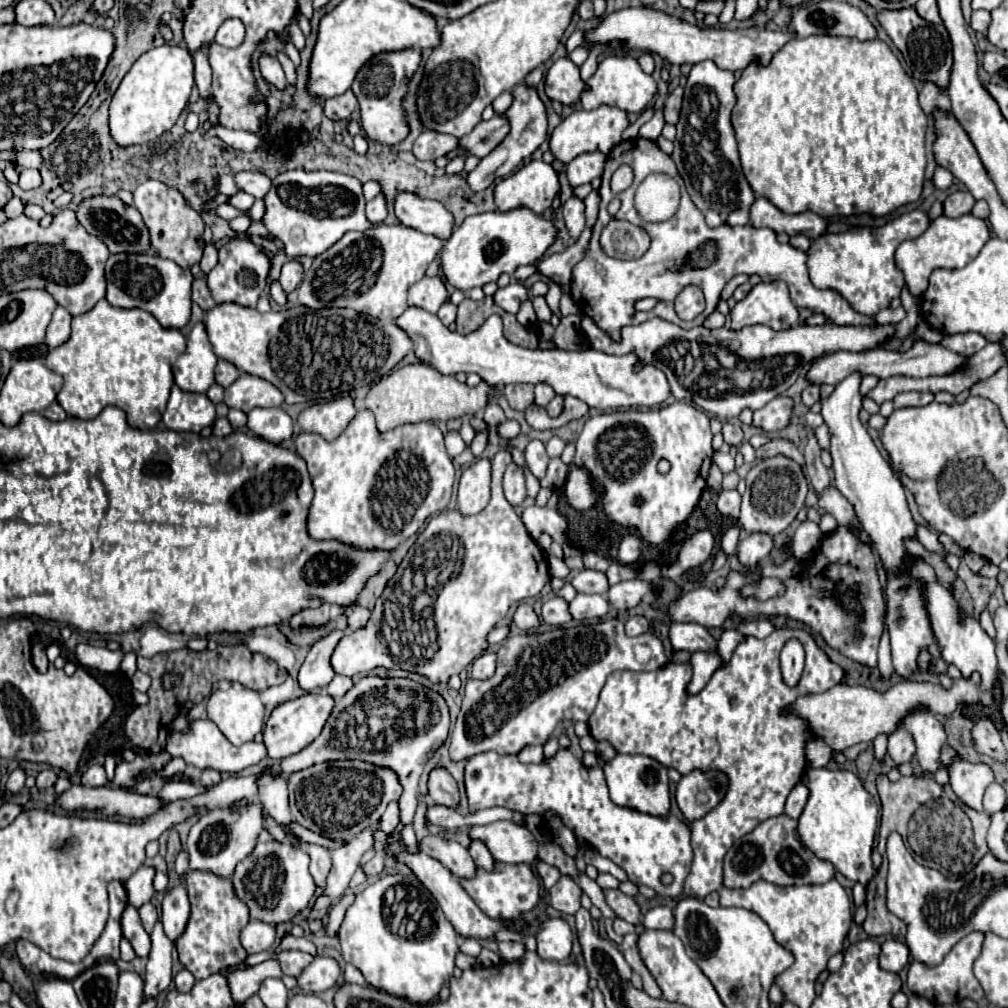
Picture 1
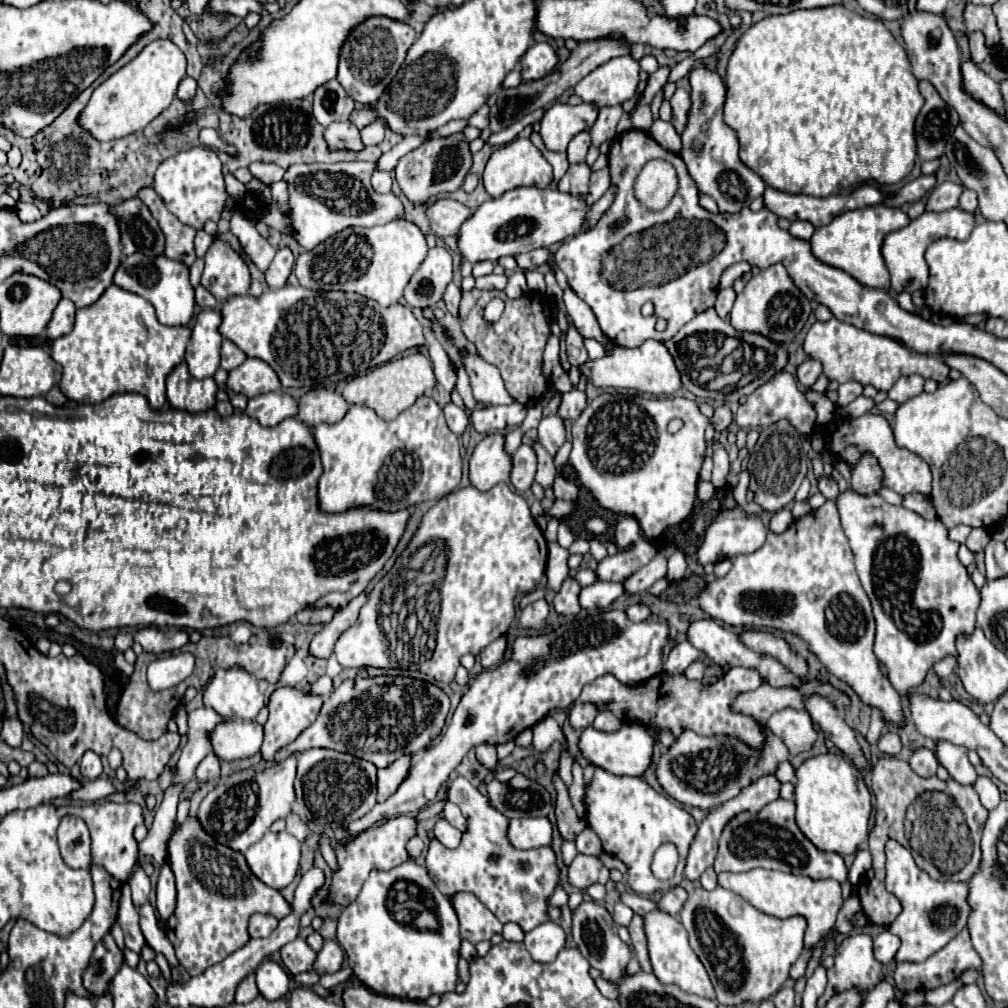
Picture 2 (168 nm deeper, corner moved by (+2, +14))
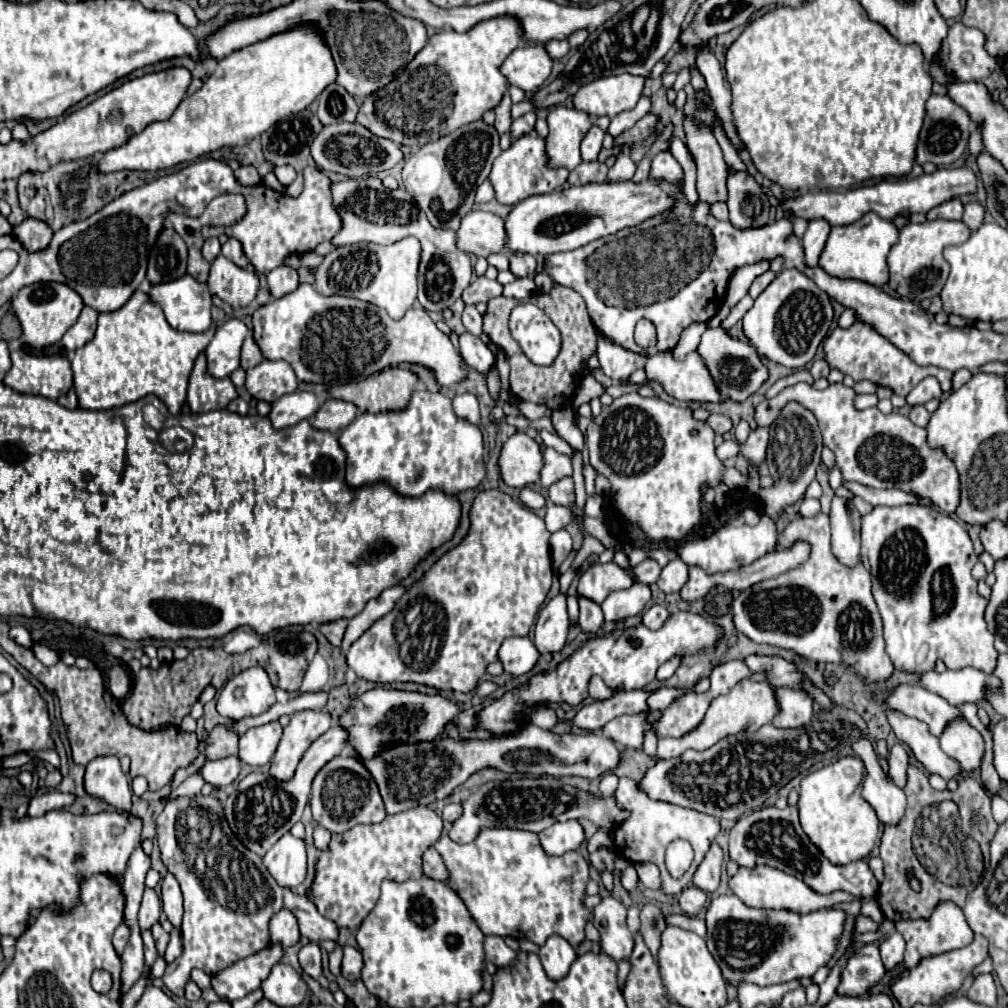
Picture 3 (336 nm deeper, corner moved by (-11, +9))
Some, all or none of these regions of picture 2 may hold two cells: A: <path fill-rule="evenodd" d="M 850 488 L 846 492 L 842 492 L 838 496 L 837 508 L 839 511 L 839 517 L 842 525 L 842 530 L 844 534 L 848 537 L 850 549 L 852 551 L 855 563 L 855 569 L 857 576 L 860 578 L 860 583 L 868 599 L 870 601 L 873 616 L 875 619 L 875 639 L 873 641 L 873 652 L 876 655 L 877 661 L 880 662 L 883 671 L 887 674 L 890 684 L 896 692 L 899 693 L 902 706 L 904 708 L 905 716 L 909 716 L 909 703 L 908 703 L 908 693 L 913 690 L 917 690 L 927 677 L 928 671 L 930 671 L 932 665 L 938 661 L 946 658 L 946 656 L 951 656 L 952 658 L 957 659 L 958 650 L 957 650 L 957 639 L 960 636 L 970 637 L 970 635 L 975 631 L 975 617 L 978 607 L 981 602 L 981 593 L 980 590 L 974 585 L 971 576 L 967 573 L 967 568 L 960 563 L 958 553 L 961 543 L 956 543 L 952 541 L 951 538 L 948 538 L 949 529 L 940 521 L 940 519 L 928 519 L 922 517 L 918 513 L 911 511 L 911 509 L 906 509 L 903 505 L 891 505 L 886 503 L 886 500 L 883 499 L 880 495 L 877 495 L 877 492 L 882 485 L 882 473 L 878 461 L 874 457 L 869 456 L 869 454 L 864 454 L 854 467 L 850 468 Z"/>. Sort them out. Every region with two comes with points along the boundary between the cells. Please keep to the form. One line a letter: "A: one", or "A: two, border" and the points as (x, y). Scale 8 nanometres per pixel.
A: two, border (850, 489), (859, 494), (876, 494)

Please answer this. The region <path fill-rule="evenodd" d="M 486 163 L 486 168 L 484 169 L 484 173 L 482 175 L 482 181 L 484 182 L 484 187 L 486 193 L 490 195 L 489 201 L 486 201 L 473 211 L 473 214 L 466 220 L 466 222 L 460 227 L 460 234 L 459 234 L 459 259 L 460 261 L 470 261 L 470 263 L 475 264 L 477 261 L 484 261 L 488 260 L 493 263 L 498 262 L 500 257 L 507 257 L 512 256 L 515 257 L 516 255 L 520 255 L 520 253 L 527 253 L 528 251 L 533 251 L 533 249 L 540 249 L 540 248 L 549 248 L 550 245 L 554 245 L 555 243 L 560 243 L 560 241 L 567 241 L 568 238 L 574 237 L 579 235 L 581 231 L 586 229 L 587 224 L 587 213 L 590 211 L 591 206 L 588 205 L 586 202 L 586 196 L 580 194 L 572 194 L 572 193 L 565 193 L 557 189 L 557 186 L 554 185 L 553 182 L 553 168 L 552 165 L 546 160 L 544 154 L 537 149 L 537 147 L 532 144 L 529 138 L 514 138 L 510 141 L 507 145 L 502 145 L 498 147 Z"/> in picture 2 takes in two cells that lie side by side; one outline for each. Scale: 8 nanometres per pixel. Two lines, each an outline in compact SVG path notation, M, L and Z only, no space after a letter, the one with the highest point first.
M514 138L507 145L498 147L486 163L486 168L482 175L482 181L486 193L491 198L501 197L507 191L523 186L534 186L539 189L554 185L553 168L546 160L544 154L532 144L529 138Z
M556 185L546 189L534 186L512 189L501 197L482 203L460 227L459 259L473 264L484 260L496 263L500 257L515 257L567 241L586 229L590 208L585 195L565 193Z

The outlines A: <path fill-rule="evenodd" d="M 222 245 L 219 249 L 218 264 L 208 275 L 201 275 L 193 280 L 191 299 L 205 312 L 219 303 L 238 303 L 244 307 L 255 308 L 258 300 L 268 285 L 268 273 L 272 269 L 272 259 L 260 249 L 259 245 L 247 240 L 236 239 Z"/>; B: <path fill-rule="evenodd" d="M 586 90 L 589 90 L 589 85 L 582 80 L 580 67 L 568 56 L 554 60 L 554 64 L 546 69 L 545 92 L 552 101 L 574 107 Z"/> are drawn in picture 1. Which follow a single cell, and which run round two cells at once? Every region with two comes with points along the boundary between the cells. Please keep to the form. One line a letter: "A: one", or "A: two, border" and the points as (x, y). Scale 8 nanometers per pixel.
A: two, border (205, 275), (207, 286), (216, 303)
B: one

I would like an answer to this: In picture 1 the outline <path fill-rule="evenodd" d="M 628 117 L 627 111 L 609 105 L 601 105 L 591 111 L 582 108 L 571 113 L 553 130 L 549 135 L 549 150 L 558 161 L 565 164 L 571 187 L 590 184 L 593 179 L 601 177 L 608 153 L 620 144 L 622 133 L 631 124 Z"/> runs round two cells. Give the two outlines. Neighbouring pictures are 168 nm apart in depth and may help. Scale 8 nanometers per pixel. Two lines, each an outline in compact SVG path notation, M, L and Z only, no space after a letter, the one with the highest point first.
M601 105L597 109L585 111L584 108L578 109L561 121L549 135L550 152L563 164L568 164L572 159L583 153L593 153L599 151L603 155L608 155L610 150L621 142L622 133L629 127L629 113L618 107Z
M583 153L565 164L565 173L571 187L590 184L593 179L601 177L605 169L607 155L599 153Z

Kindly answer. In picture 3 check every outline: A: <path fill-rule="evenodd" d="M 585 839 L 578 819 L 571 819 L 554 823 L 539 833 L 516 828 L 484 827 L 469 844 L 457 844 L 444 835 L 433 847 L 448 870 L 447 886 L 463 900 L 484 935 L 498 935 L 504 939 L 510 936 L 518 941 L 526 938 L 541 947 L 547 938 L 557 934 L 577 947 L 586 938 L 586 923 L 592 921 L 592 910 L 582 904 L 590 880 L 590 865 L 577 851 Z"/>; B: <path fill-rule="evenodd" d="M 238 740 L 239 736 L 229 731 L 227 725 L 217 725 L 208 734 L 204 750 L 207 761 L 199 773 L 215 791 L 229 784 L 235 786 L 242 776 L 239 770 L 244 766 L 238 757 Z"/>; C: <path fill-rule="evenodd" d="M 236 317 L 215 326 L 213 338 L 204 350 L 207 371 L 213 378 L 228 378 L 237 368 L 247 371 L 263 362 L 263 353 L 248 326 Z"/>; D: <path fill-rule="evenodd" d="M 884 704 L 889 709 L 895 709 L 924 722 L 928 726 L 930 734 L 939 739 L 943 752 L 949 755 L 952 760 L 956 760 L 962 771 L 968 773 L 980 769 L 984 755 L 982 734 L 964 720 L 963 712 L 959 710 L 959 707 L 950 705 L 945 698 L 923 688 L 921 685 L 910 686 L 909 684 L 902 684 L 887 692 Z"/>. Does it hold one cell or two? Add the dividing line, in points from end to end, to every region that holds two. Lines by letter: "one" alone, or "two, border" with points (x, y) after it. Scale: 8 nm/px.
A: two, border (537, 833), (540, 847), (550, 855), (561, 855), (570, 850), (576, 851)
B: two, border (237, 755), (228, 755), (207, 761)
C: two, border (250, 332), (246, 335), (240, 347), (240, 366)
D: two, border (963, 719), (955, 719), (951, 722), (940, 733), (939, 738)

